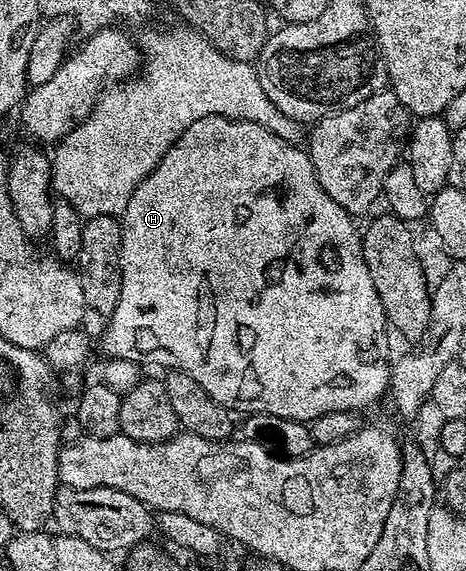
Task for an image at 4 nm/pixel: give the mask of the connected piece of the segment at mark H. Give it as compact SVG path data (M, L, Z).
M220 116L200 118L200 122L192 122L192 126L180 134L156 170L136 186L120 217L122 285L120 302L116 302L116 310L108 317L107 324L110 325L102 336L102 348L107 357L130 359L139 366L159 364L162 370L188 374L188 378L200 382L216 402L241 414L263 412L309 422L329 412L358 414L361 408L370 408L381 396L383 399L387 395L392 360L390 340L386 337L386 311L380 302L380 294L376 294L376 286L372 286L372 274L368 274L368 266L364 262L360 228L354 225L355 217L321 188L309 151L302 149L301 152L300 148L297 143L285 141L262 125Z

